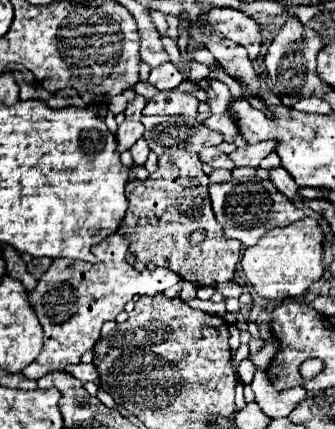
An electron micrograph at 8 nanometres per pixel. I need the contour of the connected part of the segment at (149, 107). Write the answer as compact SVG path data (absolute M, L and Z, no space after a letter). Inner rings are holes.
M164 90L156 94L152 100L148 100L144 108L146 116L156 116L156 114L166 114L166 116L188 116L196 118L198 116L198 100L186 92L176 92L176 90Z

